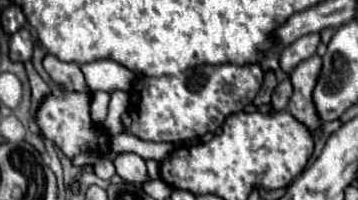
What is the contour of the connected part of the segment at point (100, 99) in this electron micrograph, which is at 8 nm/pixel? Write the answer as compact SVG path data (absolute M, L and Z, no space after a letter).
M95 91L92 94L90 114L96 124L102 124L108 113L110 94L104 91Z

